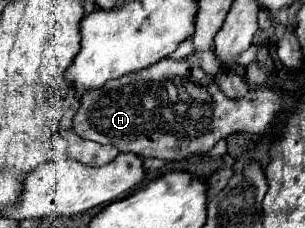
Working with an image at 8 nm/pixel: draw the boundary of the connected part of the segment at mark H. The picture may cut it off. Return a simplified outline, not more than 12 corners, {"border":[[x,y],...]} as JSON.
{"border":[[188,59],[84,89],[74,133],[142,159],[264,133],[272,89],[228,99]]}

